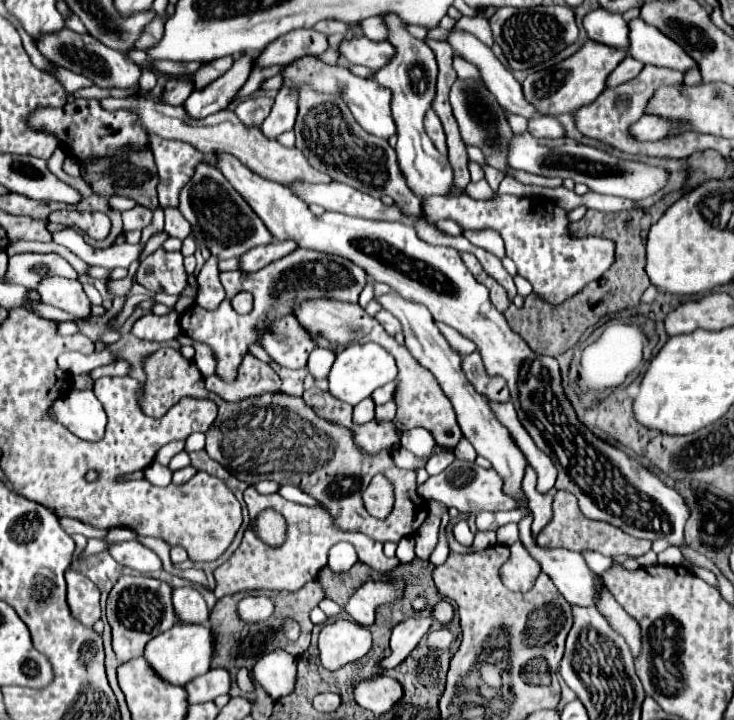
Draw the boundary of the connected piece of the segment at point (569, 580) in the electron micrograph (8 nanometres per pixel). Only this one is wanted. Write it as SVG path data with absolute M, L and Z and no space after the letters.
M530 514L530 518L522 518L522 522L518 524L518 528L520 528L520 540L522 540L522 544L530 550L530 554L540 562L542 572L546 572L546 574L552 578L554 586L560 590L560 594L562 594L570 604L574 604L574 606L584 606L584 608L596 606L596 602L598 602L598 598L600 598L600 588L598 588L600 576L594 574L594 572L588 568L584 556L578 554L578 552L570 552L570 550L560 550L560 552L556 552L556 550L538 548L536 542L532 540L530 524L532 524L532 514Z

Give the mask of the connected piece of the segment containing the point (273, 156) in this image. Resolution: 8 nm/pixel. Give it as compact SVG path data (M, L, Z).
M106 98L106 100L102 100L102 106L106 106L106 110L118 110L118 108L138 110L138 114L142 116L142 126L146 128L146 132L160 134L162 138L168 138L168 140L188 142L196 150L202 150L202 152L216 152L216 154L224 154L226 152L226 154L232 154L242 164L250 166L250 170L254 170L256 174L262 174L262 178L270 178L270 180L274 180L278 184L290 184L294 180L330 182L330 178L324 172L320 172L320 170L316 170L316 168L312 168L308 164L306 156L298 148L286 148L278 140L266 138L262 134L260 126L244 126L232 110L222 110L218 114L206 116L202 120L196 120L196 118L188 116L184 106L168 106L168 104L156 104L156 102L148 102L148 100Z

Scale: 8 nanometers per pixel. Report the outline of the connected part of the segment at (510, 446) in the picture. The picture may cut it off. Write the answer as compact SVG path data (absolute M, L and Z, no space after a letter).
M388 292L388 294L382 294L382 296L374 296L374 300L384 310L392 312L402 322L404 338L406 338L406 348L410 350L410 354L418 360L418 364L422 368L426 368L426 370L432 372L432 376L440 384L442 392L452 402L454 412L456 412L456 420L458 420L458 426L460 426L462 434L470 440L470 444L474 446L474 450L480 456L488 458L492 462L492 468L498 470L498 474L502 474L502 478L506 478L506 492L514 494L514 498L518 498L518 506L520 508L528 506L528 500L526 500L526 496L522 492L524 468L528 464L526 456L516 446L516 442L510 436L508 428L502 426L502 422L496 418L496 414L492 412L492 408L486 402L486 398L482 394L478 394L474 390L474 386L466 380L466 376L462 374L462 368L460 368L460 356L450 348L450 344L446 342L446 338L434 326L434 318L426 310L426 306L422 306L418 302L412 302L412 300L406 300L398 292Z

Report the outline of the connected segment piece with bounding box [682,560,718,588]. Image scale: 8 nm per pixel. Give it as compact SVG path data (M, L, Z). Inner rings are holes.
M684 560L682 564L684 564L684 566L690 566L690 570L692 570L694 574L698 574L704 582L708 582L708 584L714 586L714 588L718 588L718 580L716 580L716 576L714 576L712 572L708 572L708 570L704 570L704 568L696 568L694 564L690 564L690 562L686 562L686 560Z

